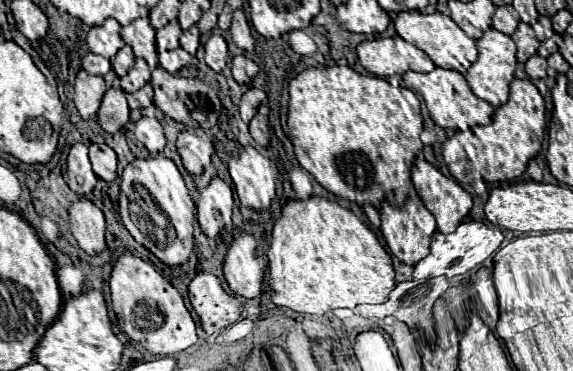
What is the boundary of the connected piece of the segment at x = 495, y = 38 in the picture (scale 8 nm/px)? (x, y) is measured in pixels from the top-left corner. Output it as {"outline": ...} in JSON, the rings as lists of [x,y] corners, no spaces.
{"outline":[[[488,28],[484,36],[478,40],[478,60],[468,68],[466,80],[472,88],[472,92],[486,100],[488,104],[502,106],[508,100],[508,84],[514,80],[514,70],[516,70],[516,46],[514,40],[494,28]]]}

